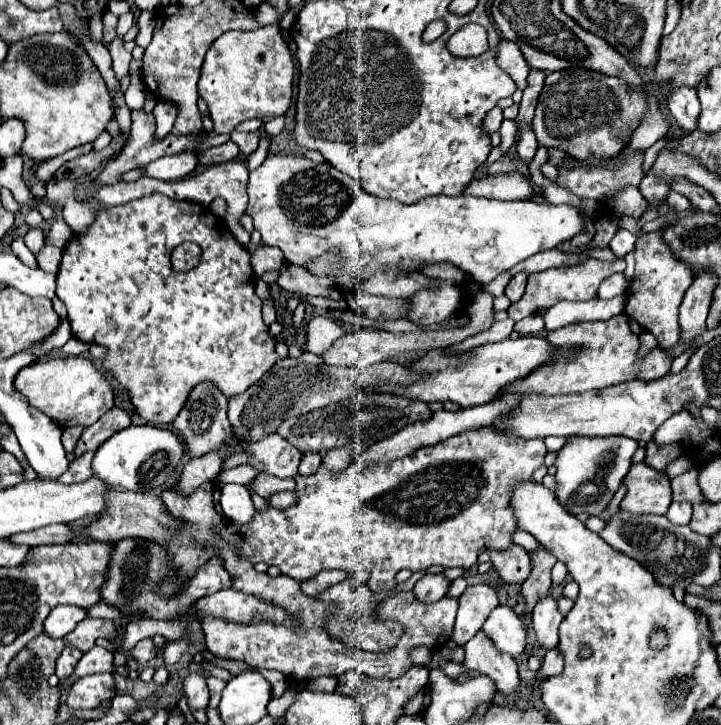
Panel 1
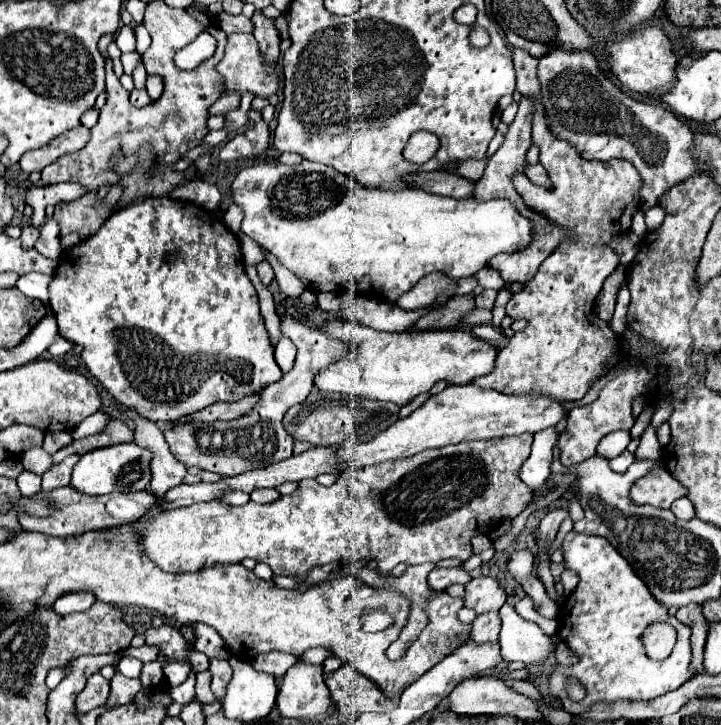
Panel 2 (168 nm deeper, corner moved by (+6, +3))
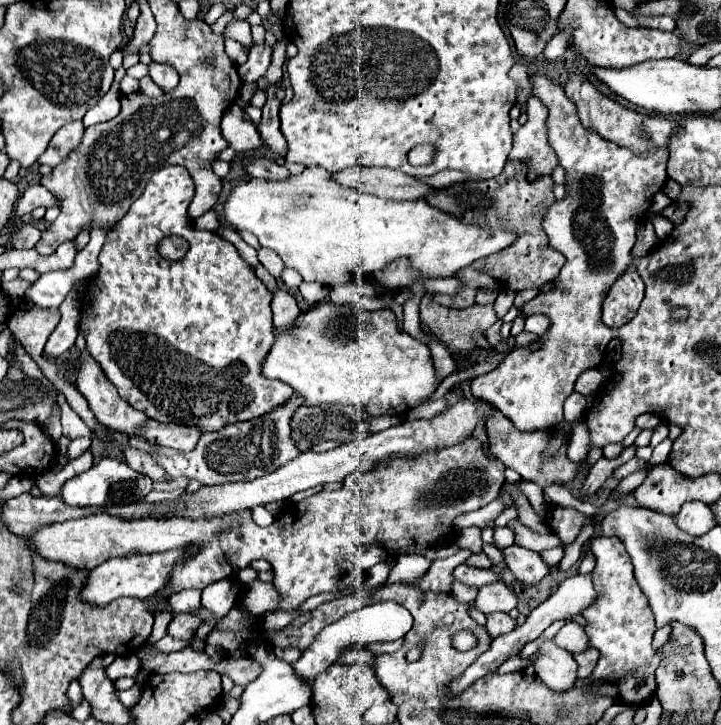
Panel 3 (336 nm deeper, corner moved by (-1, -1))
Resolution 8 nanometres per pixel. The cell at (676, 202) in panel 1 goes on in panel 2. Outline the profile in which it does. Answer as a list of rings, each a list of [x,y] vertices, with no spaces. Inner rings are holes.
[[[654,206],[652,210],[646,210],[646,212],[644,212],[644,218],[646,218],[648,230],[654,230],[654,228],[658,228],[658,226],[662,224],[662,220],[664,220],[664,208],[662,208],[662,206]]]

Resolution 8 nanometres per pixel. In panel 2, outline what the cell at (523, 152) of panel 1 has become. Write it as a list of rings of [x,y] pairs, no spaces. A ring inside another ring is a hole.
[[[526,164],[526,172],[524,174],[530,178],[530,182],[534,182],[538,186],[546,184],[546,170],[540,164]]]

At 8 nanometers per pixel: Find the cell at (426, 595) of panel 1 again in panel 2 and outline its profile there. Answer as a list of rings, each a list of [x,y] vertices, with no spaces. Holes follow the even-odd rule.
[[[434,568],[428,574],[428,586],[436,592],[444,592],[452,584],[466,584],[470,580],[470,574],[462,568]]]

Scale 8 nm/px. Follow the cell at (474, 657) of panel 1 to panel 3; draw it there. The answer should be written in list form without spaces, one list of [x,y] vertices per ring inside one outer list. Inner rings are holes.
[[[491,612],[491,614],[487,614],[485,628],[487,628],[491,638],[497,638],[499,634],[511,632],[515,628],[515,620],[505,612]]]

